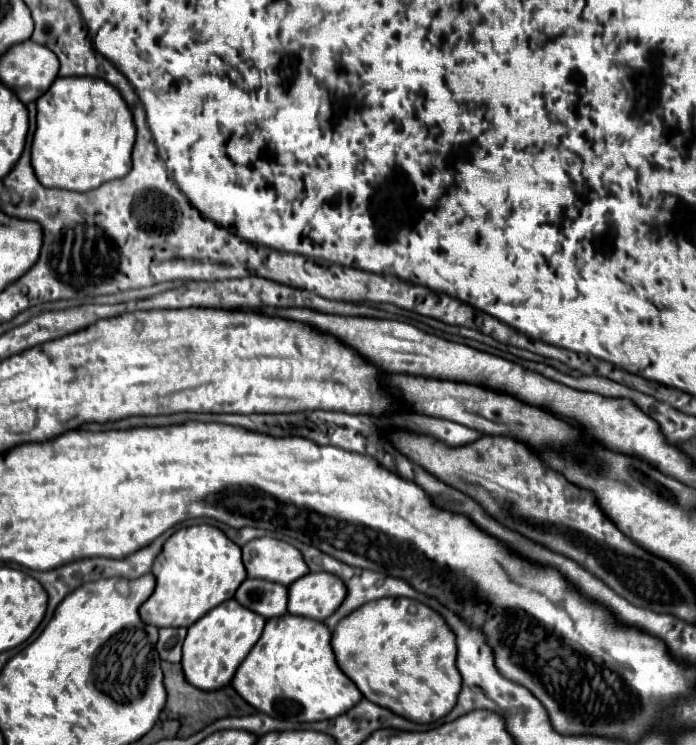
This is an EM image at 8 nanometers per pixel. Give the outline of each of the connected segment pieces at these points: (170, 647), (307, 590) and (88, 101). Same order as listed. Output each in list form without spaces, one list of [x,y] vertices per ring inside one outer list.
[[[160,628],[158,630],[156,650],[166,662],[180,662],[182,658],[182,642],[186,638],[186,628]]]
[[[310,572],[288,586],[288,612],[326,620],[346,598],[344,582],[330,572]]]
[[[92,76],[56,78],[52,88],[44,96],[40,96],[36,106],[38,106],[38,118],[36,118],[36,134],[32,142],[32,166],[40,184],[56,186],[62,190],[88,192],[104,182],[122,178],[130,172],[136,126],[128,104],[112,84]]]

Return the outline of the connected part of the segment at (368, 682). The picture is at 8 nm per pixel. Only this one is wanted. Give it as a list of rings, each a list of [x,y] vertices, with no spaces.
[[[380,598],[340,620],[332,634],[340,670],[358,684],[364,698],[412,722],[428,724],[446,716],[462,688],[456,668],[456,634],[444,620],[412,598]]]

